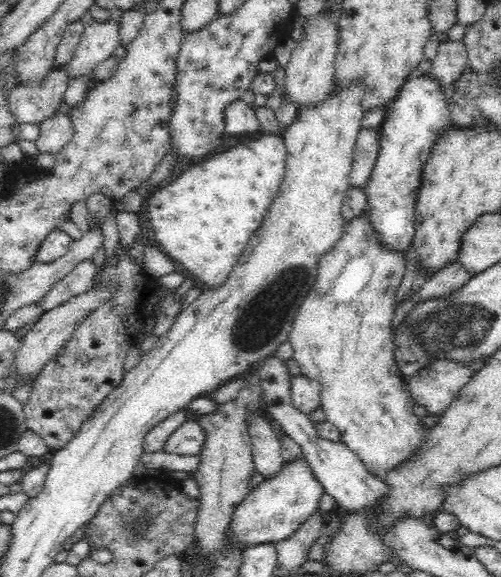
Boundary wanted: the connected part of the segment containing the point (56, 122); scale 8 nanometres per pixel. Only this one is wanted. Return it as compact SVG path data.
M56 112L52 118L38 124L38 138L35 144L39 152L58 154L73 134L73 126L68 113Z

